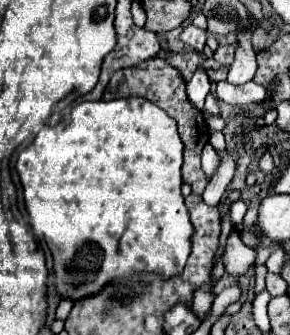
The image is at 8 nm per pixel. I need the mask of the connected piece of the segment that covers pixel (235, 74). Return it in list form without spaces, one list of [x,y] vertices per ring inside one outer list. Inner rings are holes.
[[[246,31],[238,33],[240,47],[236,47],[236,59],[230,65],[230,71],[226,77],[226,81],[232,85],[242,85],[242,83],[250,81],[256,73],[256,51],[252,49],[250,35],[252,33],[246,33]]]

